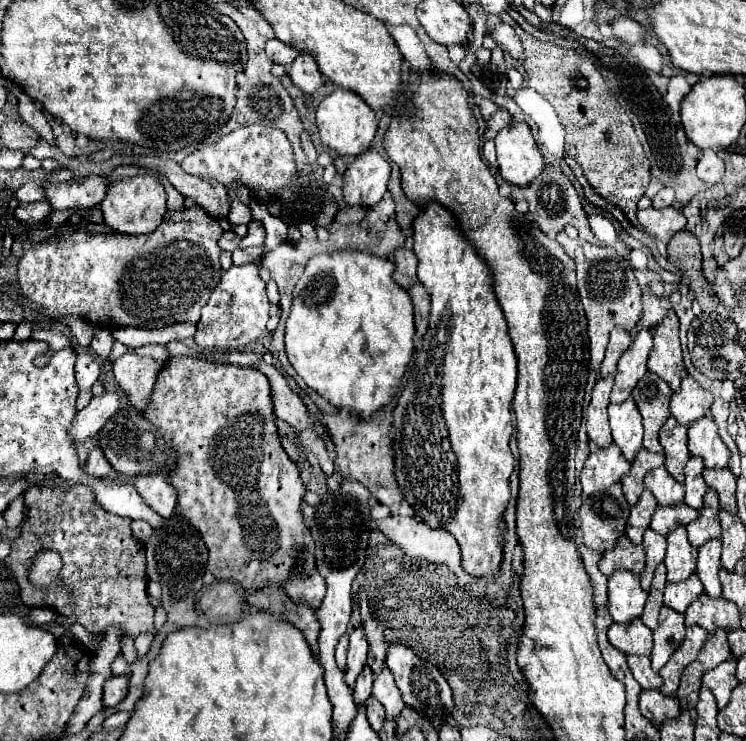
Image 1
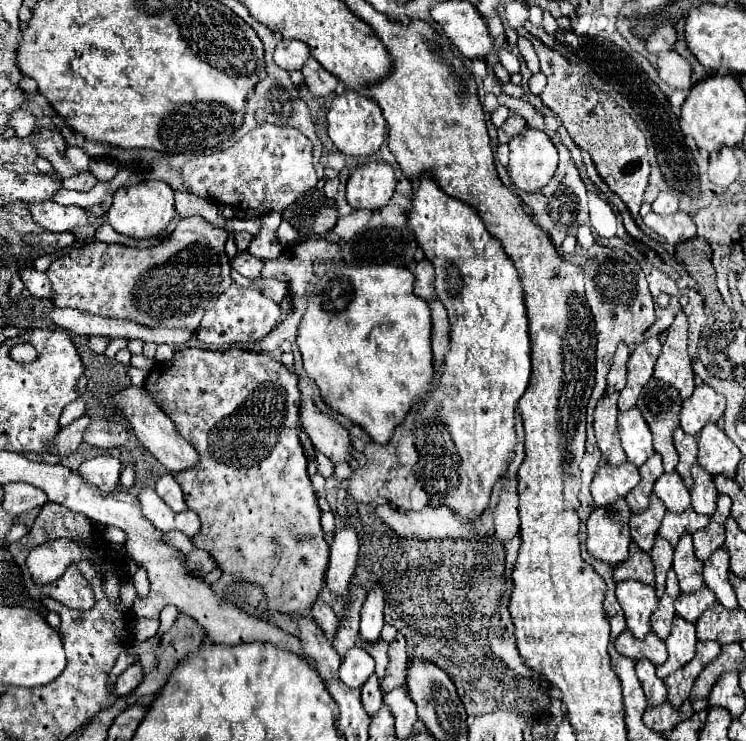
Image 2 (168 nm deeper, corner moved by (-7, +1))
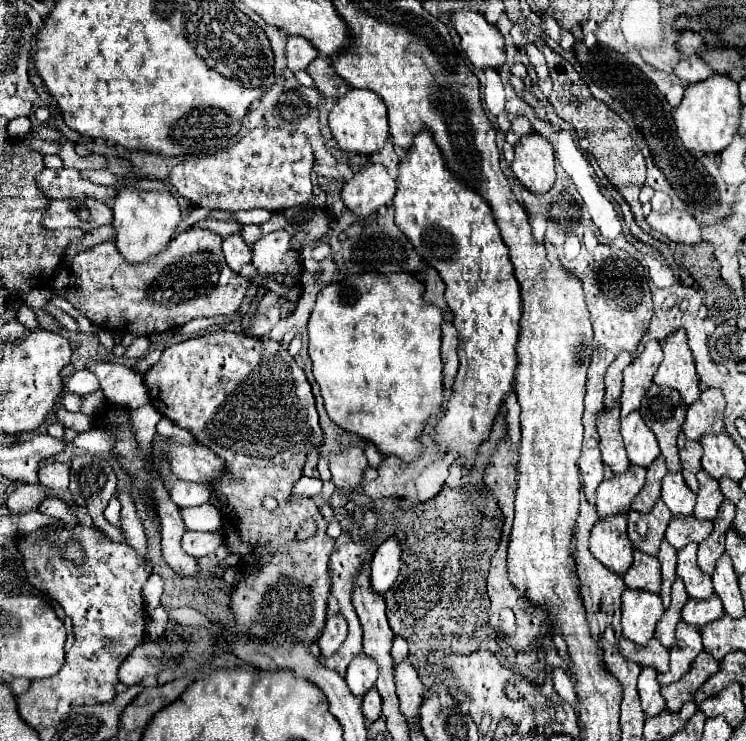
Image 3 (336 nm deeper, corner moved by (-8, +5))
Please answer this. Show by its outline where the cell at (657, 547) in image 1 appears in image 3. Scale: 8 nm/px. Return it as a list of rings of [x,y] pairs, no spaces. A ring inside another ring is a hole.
[[[666,539],[660,545],[658,561],[662,565],[662,591],[660,591],[660,597],[662,597],[664,609],[668,609],[668,605],[670,605],[670,587],[676,579],[676,549]]]

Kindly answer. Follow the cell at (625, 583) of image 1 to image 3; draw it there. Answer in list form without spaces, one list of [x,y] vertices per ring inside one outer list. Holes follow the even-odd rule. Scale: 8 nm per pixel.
[[[626,589],[622,593],[622,635],[638,645],[646,645],[654,637],[656,621],[664,607],[656,593]]]

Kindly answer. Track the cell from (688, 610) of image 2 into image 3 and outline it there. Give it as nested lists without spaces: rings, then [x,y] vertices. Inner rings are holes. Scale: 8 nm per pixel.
[[[712,595],[710,599],[704,599],[704,601],[688,599],[686,605],[682,607],[682,619],[696,627],[704,627],[706,623],[714,621],[722,613],[724,609],[722,609],[722,601],[718,595]]]

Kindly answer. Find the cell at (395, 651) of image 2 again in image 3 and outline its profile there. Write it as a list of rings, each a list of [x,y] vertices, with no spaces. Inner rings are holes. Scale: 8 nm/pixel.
[[[408,657],[400,663],[394,663],[394,681],[404,717],[408,719],[408,723],[418,723],[418,711],[424,699],[424,685],[418,679],[418,673],[414,671]]]

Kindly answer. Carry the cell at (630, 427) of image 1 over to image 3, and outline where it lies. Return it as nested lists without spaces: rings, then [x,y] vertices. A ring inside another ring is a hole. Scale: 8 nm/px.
[[[632,411],[630,415],[620,419],[620,433],[624,437],[630,463],[648,467],[660,455],[656,435],[652,433],[652,429],[648,429],[638,411]]]

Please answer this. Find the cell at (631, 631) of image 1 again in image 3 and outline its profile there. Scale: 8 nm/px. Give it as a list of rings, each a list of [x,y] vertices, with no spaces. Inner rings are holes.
[[[622,637],[618,641],[618,649],[628,661],[634,661],[642,667],[650,665],[656,671],[668,671],[668,649],[656,639],[648,641],[648,645],[636,645],[634,641]]]

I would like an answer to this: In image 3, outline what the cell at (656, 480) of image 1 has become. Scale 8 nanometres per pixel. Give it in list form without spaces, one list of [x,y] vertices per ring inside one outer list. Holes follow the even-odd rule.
[[[666,473],[662,479],[662,501],[674,517],[686,517],[694,509],[696,495],[684,483],[682,473]]]

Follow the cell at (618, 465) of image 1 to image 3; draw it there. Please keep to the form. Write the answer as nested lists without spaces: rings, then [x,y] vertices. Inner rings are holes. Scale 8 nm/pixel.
[[[630,465],[628,471],[622,475],[612,475],[610,479],[604,479],[596,491],[598,517],[604,519],[620,511],[626,513],[630,509],[632,499],[644,487],[644,479],[646,479],[646,469],[636,465]]]

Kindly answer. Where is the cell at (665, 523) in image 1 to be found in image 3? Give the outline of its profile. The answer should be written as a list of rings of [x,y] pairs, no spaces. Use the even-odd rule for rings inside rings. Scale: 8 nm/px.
[[[694,515],[674,517],[666,529],[666,541],[676,549],[682,549],[690,541],[700,543],[710,533],[712,533],[712,521],[700,521]]]

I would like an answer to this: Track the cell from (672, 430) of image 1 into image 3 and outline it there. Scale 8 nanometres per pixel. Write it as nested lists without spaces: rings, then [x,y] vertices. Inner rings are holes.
[[[682,433],[678,435],[678,449],[680,449],[680,461],[682,461],[682,475],[686,485],[696,493],[698,491],[698,481],[696,473],[700,471],[700,459],[702,459],[702,445],[700,441],[692,441],[684,437]]]

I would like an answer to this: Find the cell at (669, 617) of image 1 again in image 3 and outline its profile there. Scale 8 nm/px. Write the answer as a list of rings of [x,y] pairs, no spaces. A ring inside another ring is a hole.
[[[680,621],[676,627],[676,641],[670,649],[670,669],[668,673],[658,673],[658,683],[670,685],[678,681],[684,673],[688,673],[692,661],[700,651],[702,651],[700,629],[688,625],[686,621]]]

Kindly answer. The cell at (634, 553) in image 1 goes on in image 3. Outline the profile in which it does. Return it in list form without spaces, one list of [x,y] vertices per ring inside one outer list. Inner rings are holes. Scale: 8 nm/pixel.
[[[634,549],[634,563],[624,573],[622,579],[628,589],[660,593],[660,563],[656,557],[650,557],[640,549]]]

